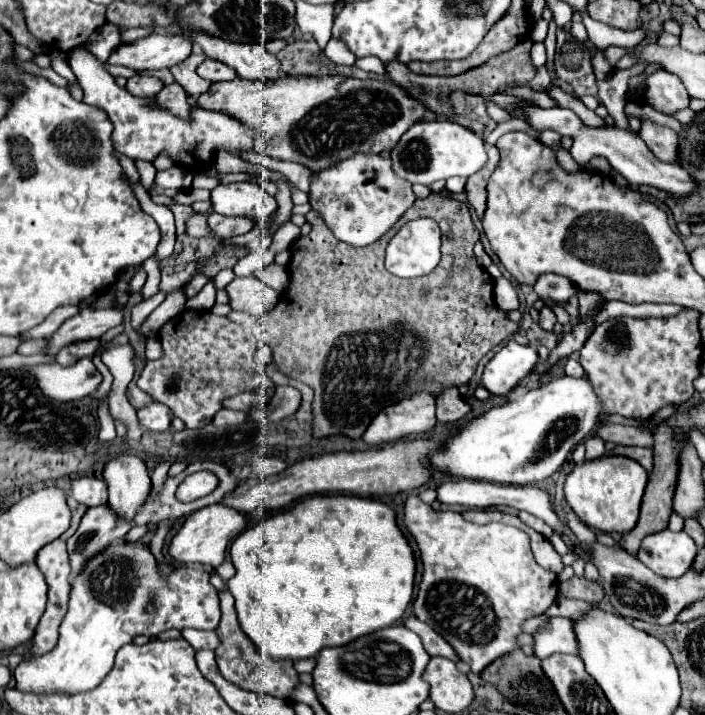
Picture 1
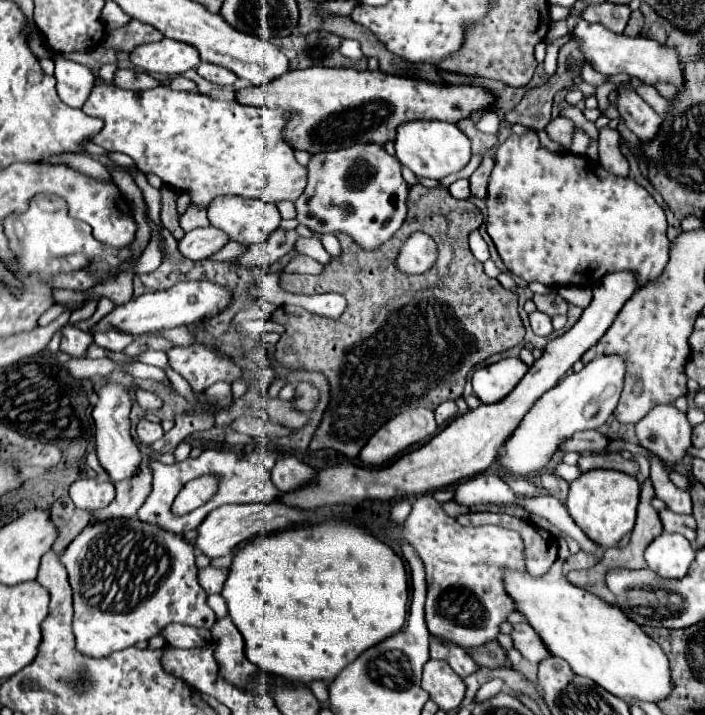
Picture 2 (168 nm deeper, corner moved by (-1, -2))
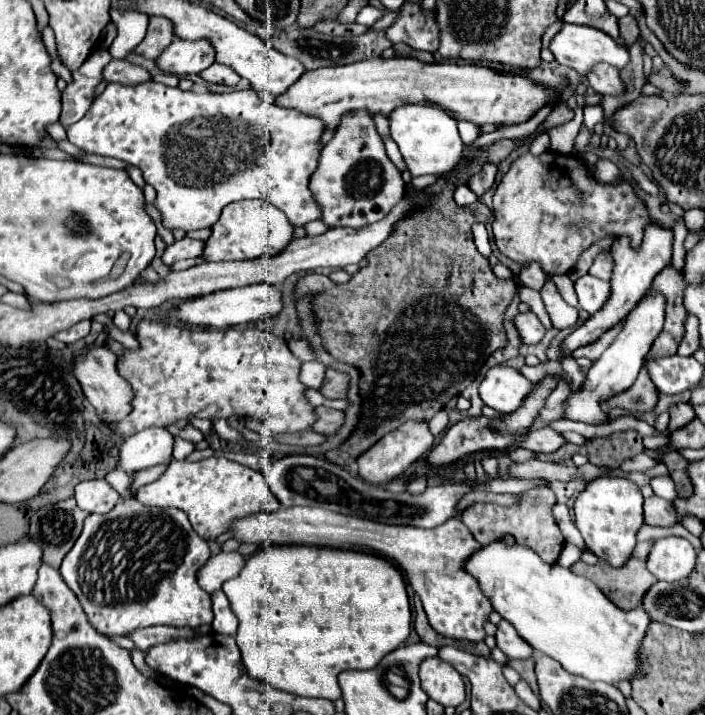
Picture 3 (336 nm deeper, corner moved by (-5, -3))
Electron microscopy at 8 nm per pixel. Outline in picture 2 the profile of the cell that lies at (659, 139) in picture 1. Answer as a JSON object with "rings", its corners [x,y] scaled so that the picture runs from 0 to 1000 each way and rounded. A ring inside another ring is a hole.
{"rings":[[[879,120],[877,126],[877,157],[885,165],[891,182],[896,182],[911,199],[919,199],[928,193],[928,187],[936,182],[939,162],[933,162],[896,123]]]}

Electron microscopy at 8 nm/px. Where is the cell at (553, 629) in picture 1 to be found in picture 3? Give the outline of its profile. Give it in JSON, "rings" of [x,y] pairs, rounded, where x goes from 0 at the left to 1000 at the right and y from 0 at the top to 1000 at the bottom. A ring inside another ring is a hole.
{"rings":[[[712,869],[706,874],[704,897],[706,897],[706,905],[723,922],[752,922],[757,916],[757,908],[749,899],[743,899],[743,894],[735,888],[735,883],[729,877],[723,877],[721,869]]]}

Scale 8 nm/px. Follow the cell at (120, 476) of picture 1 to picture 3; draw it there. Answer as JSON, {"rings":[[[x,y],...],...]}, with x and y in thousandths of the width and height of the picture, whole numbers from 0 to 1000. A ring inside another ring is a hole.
{"rings":[[[150,483],[145,485],[130,485],[119,499],[105,505],[105,524],[116,538],[116,547],[122,552],[122,558],[128,561],[130,569],[136,569],[136,580],[145,592],[167,592],[173,589],[187,569],[187,558],[190,558],[190,544],[187,538],[167,522],[165,513],[165,499],[150,488]]]}

